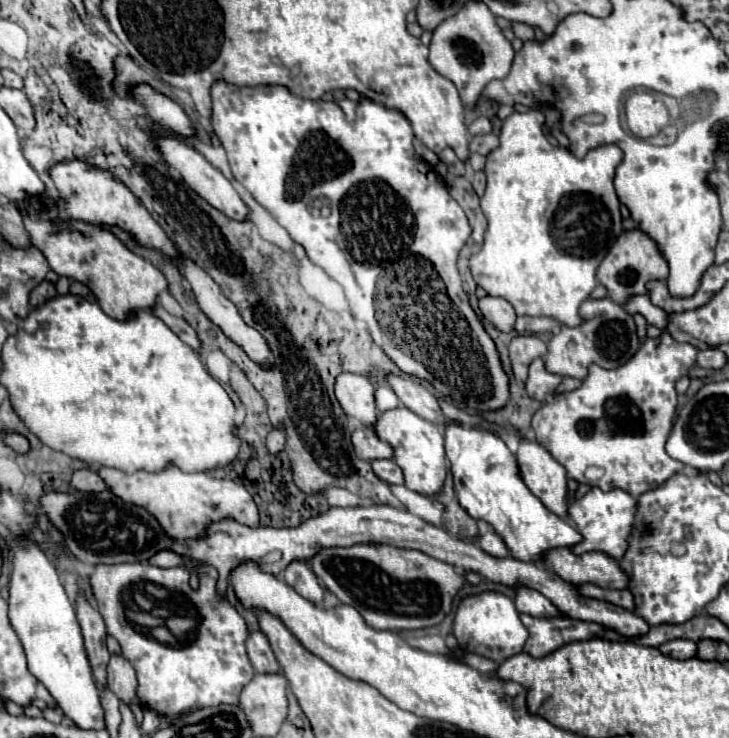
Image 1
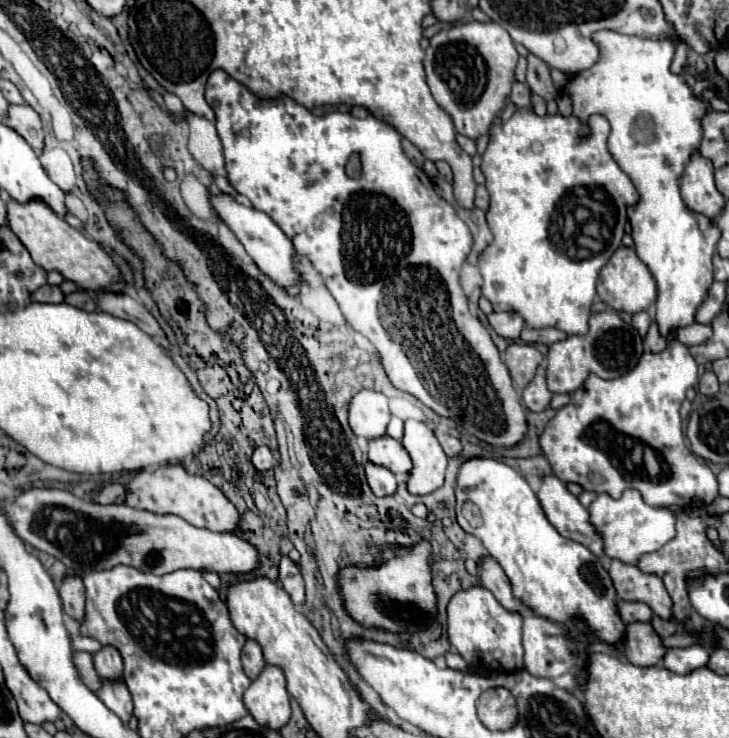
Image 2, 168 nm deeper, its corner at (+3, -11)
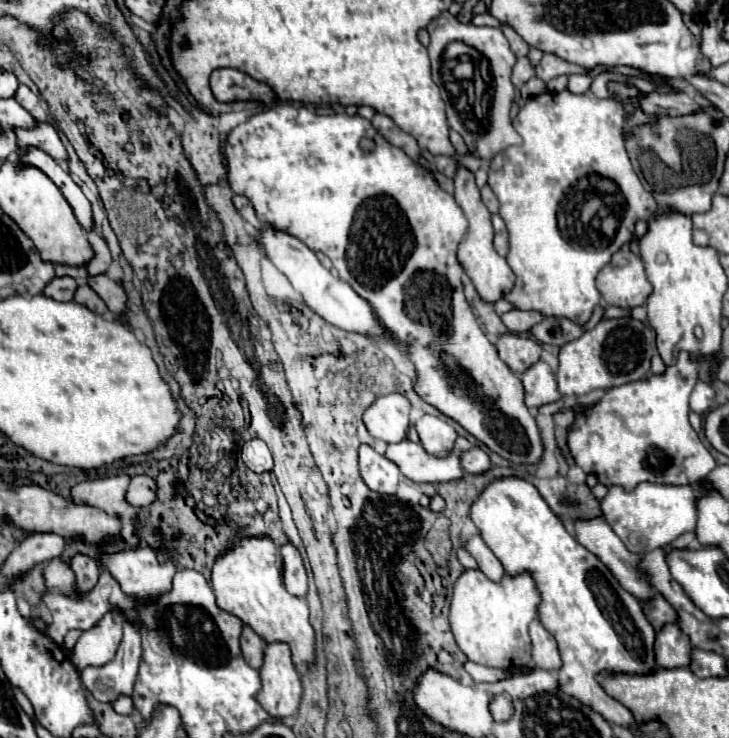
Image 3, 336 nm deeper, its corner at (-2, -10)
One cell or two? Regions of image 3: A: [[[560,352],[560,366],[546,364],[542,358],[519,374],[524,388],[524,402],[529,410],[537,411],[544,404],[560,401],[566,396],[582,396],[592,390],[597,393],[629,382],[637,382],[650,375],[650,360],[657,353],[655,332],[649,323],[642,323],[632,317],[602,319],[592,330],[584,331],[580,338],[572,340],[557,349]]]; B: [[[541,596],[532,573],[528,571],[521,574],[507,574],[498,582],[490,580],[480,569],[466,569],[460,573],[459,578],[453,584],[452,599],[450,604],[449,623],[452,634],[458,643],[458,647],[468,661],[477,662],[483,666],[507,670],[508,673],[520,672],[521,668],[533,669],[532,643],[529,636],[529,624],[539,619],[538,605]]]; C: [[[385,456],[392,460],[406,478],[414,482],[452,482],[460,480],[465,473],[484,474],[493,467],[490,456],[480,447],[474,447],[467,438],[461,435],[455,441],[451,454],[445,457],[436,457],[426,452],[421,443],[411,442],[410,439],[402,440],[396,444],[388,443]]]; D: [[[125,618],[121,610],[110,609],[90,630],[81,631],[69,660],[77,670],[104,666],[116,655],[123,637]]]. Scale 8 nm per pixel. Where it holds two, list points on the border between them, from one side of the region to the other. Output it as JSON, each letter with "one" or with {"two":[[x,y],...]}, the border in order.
{"A":{"two":[[554,370],[557,390],[562,397]]},"B":"one","C":{"two":[[473,446],[460,456],[460,464],[465,472]]},"D":"one"}

